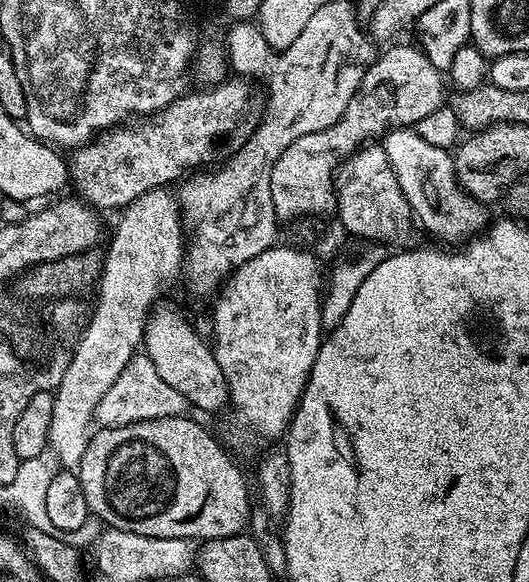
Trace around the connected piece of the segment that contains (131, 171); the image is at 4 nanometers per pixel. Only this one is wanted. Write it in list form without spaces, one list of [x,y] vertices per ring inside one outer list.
[[[227,77],[220,83],[206,85],[201,89],[203,91],[191,90],[163,111],[157,112],[152,121],[143,122],[146,123],[143,127],[111,127],[109,131],[101,132],[100,137],[77,148],[73,152],[74,160],[71,158],[68,163],[72,187],[74,183],[75,189],[79,191],[75,192],[91,207],[103,212],[110,211],[113,207],[125,209],[146,191],[165,188],[170,185],[166,183],[173,179],[181,180],[188,173],[185,171],[200,166],[213,153],[214,142],[224,138],[229,131],[237,129],[238,122],[242,119],[242,110],[246,107],[246,83],[242,79]]]

